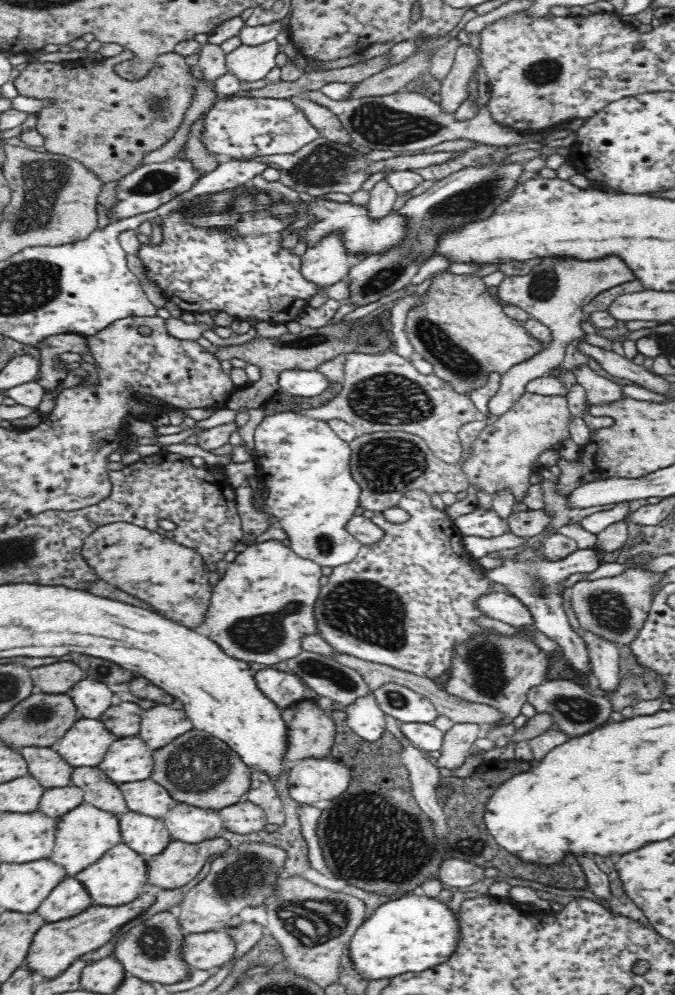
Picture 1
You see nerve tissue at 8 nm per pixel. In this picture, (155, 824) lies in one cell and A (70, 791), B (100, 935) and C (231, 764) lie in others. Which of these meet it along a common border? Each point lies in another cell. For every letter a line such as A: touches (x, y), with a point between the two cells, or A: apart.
A: apart
B: apart
C: apart

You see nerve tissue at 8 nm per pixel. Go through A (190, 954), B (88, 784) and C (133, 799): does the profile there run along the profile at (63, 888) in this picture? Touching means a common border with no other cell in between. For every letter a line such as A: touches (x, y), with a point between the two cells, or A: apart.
A: apart
B: apart
C: apart

